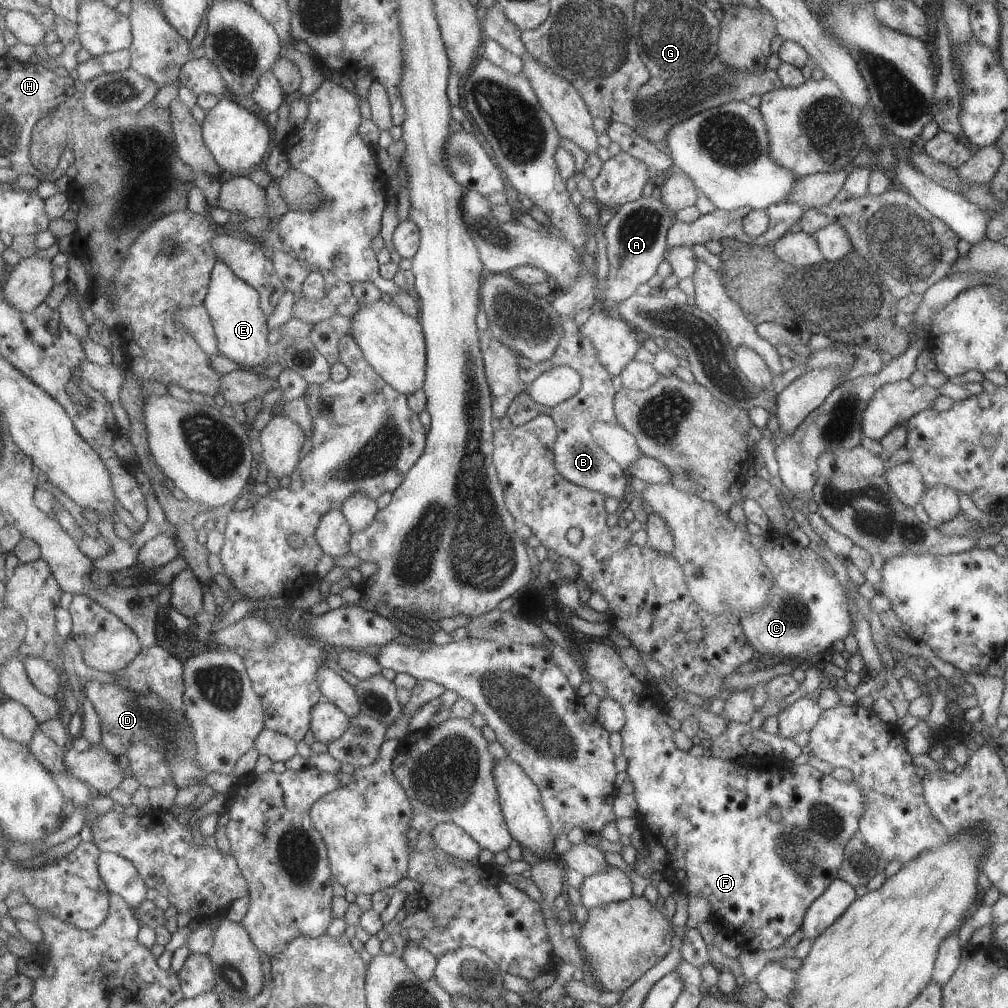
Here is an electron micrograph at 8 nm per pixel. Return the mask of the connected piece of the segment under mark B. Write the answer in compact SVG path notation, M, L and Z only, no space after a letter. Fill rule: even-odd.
M562 316L562 324L565 333L556 354L551 359L543 363L535 363L533 360L522 356L520 359L521 381L525 384L533 383L546 371L560 365L568 365L581 374L580 392L570 400L555 407L538 404L535 399L525 392L515 398L515 401L508 409L507 416L511 420L512 426L515 427L529 423L540 415L551 416L556 421L558 429L558 440L553 446L556 454L557 471L566 480L582 488L621 501L625 486L627 486L627 482L625 482L627 478L625 478L620 466L598 446L597 441L590 432L590 427L598 421L603 423L617 422L613 401L615 390L611 386L611 376L609 376L608 370L600 364L594 345L591 345L587 337L581 335L580 328L575 324L575 320Z

